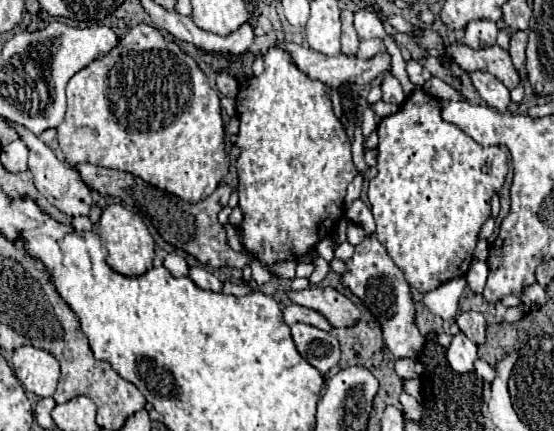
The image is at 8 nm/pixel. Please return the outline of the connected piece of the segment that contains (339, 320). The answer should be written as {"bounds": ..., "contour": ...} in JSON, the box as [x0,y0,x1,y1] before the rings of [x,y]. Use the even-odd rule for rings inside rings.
{"bounds":[288,286,360,328],"contour":[[[310,286],[300,292],[288,292],[288,298],[300,306],[318,310],[334,328],[348,328],[360,320],[360,308],[336,288]]]}

